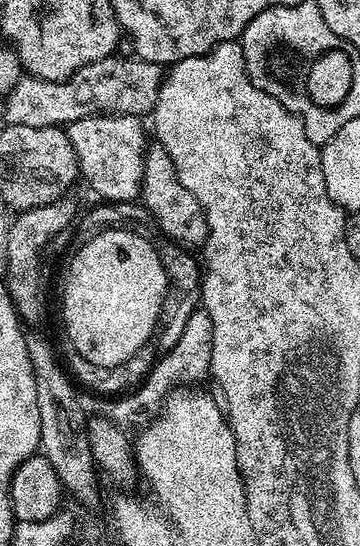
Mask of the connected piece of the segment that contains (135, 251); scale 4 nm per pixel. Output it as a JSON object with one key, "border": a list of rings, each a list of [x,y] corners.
{"border":[[[119,228],[106,230],[70,254],[67,278],[63,281],[63,329],[69,345],[89,363],[103,368],[125,363],[137,350],[146,346],[155,335],[163,300],[167,298],[165,267],[157,255],[154,244],[133,231]]]}

